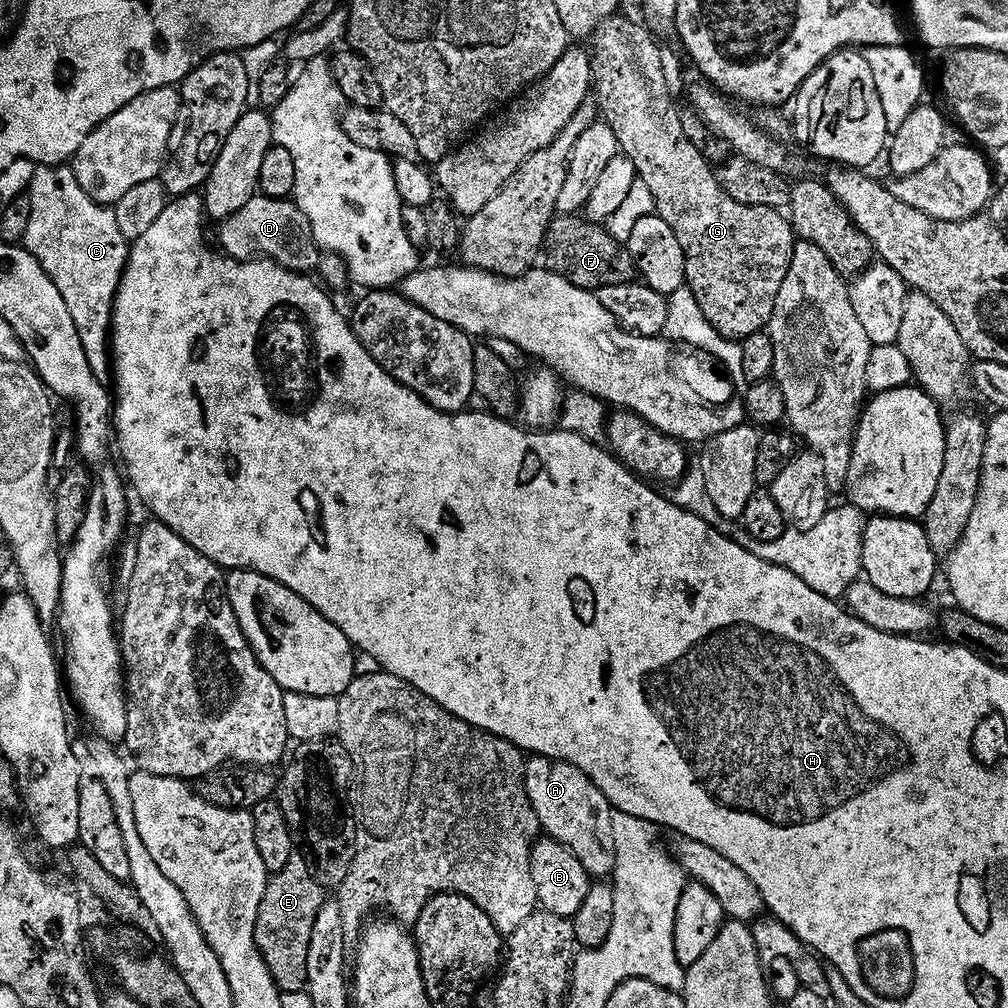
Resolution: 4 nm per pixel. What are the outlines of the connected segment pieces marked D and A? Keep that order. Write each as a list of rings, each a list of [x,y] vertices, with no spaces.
[[[257,194],[242,207],[242,210],[226,217],[219,228],[219,247],[223,255],[231,256],[233,260],[267,258],[275,264],[281,264],[290,272],[301,274],[311,273],[320,267],[322,249],[316,243],[312,224],[291,199],[272,199]]]
[[[532,756],[524,770],[524,785],[538,814],[541,829],[551,839],[566,846],[582,862],[593,878],[608,878],[616,871],[616,847],[614,846],[614,811],[612,803],[574,766],[565,760],[551,760],[545,756]]]

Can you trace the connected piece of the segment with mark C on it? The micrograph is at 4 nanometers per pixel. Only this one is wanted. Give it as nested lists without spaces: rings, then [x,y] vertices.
[[[68,166],[37,167],[30,189],[32,209],[30,210],[30,226],[26,230],[23,247],[46,270],[46,274],[58,286],[58,294],[66,298],[66,302],[74,306],[77,317],[83,318],[92,308],[92,291],[96,288],[96,340],[107,345],[112,331],[112,306],[116,303],[116,290],[120,287],[120,277],[128,264],[130,242],[118,230],[114,207],[94,202],[82,186],[78,186],[78,178]]]

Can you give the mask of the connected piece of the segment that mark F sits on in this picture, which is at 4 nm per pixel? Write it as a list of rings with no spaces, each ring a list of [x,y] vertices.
[[[558,214],[550,222],[542,249],[542,264],[582,290],[597,293],[600,288],[633,283],[638,273],[627,247],[607,227],[580,214]]]

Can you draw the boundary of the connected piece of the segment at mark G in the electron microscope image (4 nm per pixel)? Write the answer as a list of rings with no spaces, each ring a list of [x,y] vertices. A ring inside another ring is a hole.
[[[617,14],[598,25],[596,31],[592,33],[590,52],[592,79],[594,81],[594,103],[603,123],[609,124],[614,130],[614,138],[618,138],[620,143],[620,152],[628,156],[630,162],[634,162],[634,170],[638,179],[647,185],[647,189],[653,195],[655,215],[660,216],[662,222],[666,222],[666,226],[670,226],[670,230],[674,230],[678,242],[682,242],[682,250],[686,254],[686,284],[687,287],[692,289],[693,296],[697,299],[706,322],[710,322],[710,326],[714,326],[714,330],[718,330],[718,334],[722,334],[727,340],[743,342],[746,338],[750,338],[750,334],[767,329],[770,318],[774,314],[774,302],[778,302],[778,290],[782,290],[782,282],[786,282],[786,274],[790,270],[790,262],[794,258],[798,237],[789,217],[783,211],[766,206],[742,206],[742,202],[734,202],[734,198],[730,198],[730,194],[726,194],[726,190],[722,190],[722,186],[716,180],[713,165],[709,164],[707,158],[693,146],[690,138],[686,138],[686,130],[682,130],[681,109],[676,108],[675,102],[672,101],[672,88],[668,85],[667,74],[664,73],[664,56],[660,53],[659,46],[652,41],[651,34],[653,35],[653,33],[647,27],[645,28],[640,24],[635,24],[632,20],[627,20],[624,14]]]

